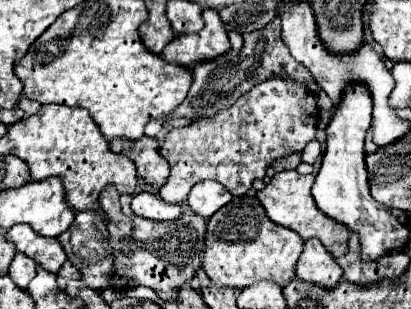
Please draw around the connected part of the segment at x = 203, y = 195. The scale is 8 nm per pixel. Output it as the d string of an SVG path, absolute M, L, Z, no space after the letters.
M203 180L197 182L189 196L187 196L187 204L191 206L193 212L197 212L203 218L213 216L221 206L225 206L233 196L229 194L229 190L225 190L225 186L221 186L219 182L213 180Z

